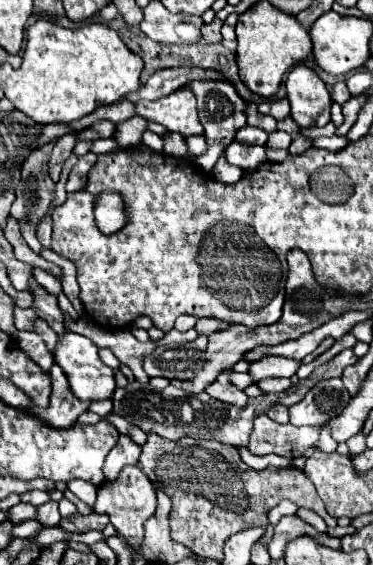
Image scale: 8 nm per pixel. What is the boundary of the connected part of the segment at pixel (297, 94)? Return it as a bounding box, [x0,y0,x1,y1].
[286,66,330,128]

